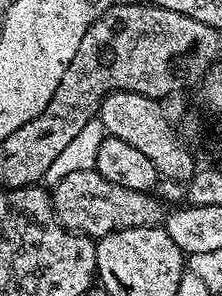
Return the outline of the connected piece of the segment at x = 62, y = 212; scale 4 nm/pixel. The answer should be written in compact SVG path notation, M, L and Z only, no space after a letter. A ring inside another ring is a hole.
M95 169L69 171L53 187L52 214L61 222L61 226L96 241L112 231L158 226L167 214L167 207L160 198L157 200L154 197L151 193L115 185Z

